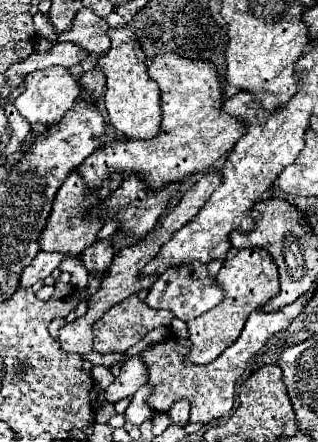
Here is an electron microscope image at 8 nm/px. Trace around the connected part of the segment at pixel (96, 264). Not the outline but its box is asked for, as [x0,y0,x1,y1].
[82,240,114,276]

